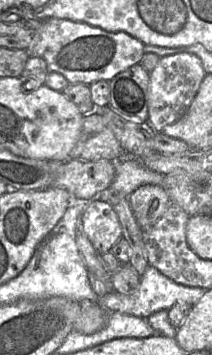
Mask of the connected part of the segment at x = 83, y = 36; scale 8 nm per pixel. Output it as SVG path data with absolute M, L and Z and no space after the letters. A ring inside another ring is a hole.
M58 18L41 21L33 31L31 41L25 50L30 56L44 59L49 71L62 74L69 83L86 85L91 85L99 80L110 81L122 71L139 64L145 54L144 44L126 32L108 32L84 22Z

